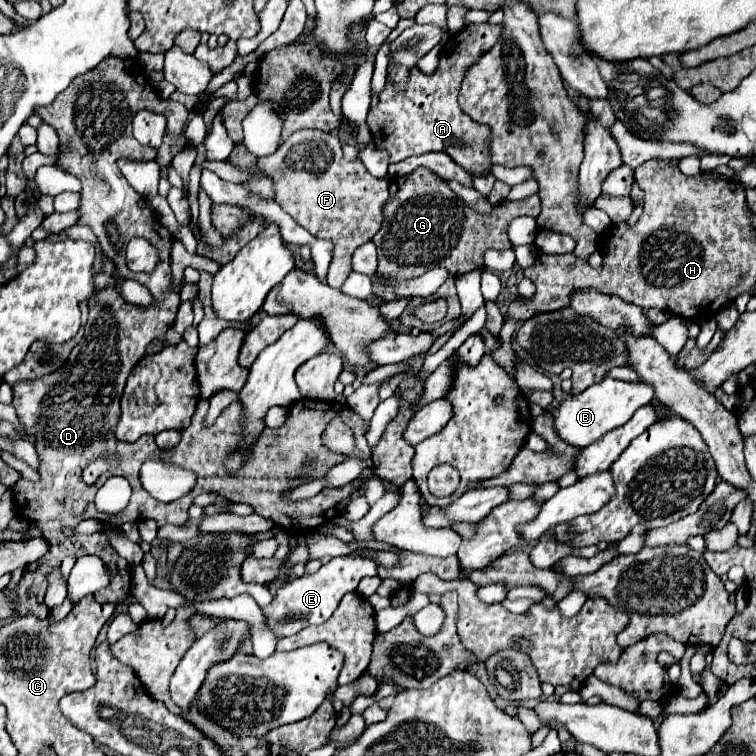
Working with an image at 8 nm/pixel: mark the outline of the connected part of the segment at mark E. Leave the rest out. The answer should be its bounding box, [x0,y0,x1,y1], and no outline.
[261,557,377,639]

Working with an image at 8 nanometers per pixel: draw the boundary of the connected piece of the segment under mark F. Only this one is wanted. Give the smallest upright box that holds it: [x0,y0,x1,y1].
[257,129,389,287]

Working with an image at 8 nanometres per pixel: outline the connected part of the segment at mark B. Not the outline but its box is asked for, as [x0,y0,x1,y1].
[551,377,653,447]

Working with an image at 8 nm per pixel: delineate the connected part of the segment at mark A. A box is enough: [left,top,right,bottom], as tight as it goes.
[367,25,501,175]

